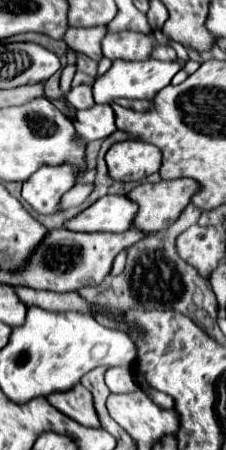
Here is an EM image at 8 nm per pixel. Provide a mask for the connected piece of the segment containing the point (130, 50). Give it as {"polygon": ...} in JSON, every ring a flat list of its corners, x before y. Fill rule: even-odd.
{"polygon":[[156,29,152,33,138,33,138,31,110,33,102,39,102,53,108,59,144,61,144,59,150,59,150,53,158,45,171,46,175,49,179,59,184,62,189,60,186,49,181,44,168,39,160,29]]}

